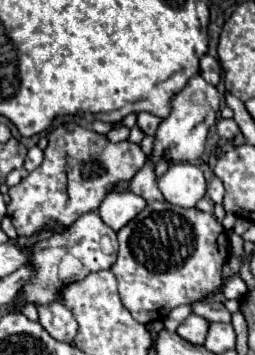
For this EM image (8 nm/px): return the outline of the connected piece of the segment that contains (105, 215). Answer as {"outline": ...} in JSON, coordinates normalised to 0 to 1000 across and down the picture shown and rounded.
{"outline":[[[431,541],[392,586],[384,586],[384,608],[400,614],[400,625],[416,637],[431,637],[447,654],[463,654],[471,642],[486,642],[557,586],[573,580],[573,563],[533,552],[525,541]]]}

